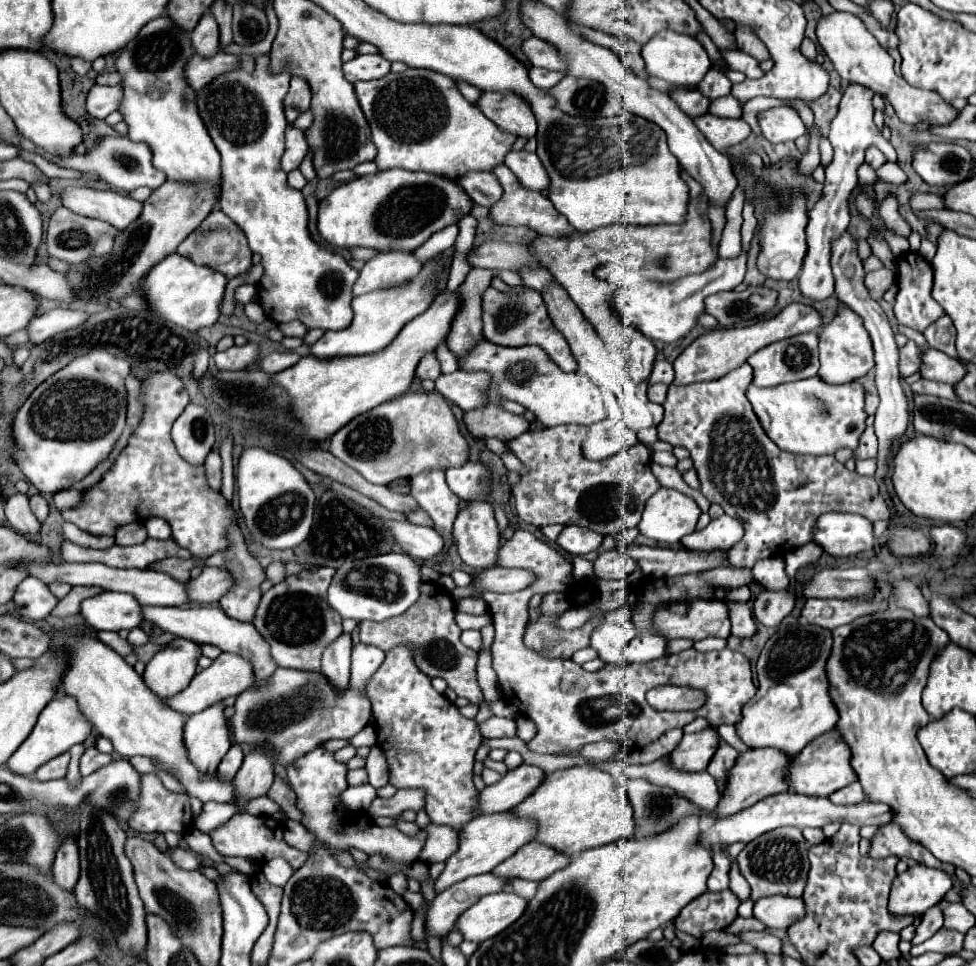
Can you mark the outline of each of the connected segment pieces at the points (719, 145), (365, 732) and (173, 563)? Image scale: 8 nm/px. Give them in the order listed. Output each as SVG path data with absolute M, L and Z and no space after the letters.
M706 113L694 119L694 123L704 133L704 137L714 145L714 149L722 153L750 135L750 127L744 119L722 119Z
M368 724L349 741L356 748L363 746L371 747L377 742L377 730L372 724Z
M170 557L170 559L164 559L164 561L158 561L158 563L150 565L148 569L168 573L168 575L174 577L176 581L184 581L184 583L188 583L188 579L190 579L190 569L196 567L196 565L204 567L204 561L196 561L196 559L176 559L176 557Z

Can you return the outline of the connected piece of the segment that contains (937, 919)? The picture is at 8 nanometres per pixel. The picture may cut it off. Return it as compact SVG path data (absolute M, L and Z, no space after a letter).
M934 907L934 909L930 909L930 911L922 917L920 925L916 927L916 935L914 935L914 939L912 939L912 945L924 943L924 941L930 939L940 927L942 927L942 911L940 911L938 907Z

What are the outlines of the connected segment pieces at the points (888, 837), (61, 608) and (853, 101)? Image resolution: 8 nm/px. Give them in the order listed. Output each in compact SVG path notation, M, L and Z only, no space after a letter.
M888 823L888 825L880 827L876 831L876 835L870 839L868 857L882 859L882 857L888 857L888 855L910 857L910 859L914 859L918 863L926 863L928 867L946 869L952 875L954 883L958 883L952 865L946 865L946 863L934 859L934 855L924 845L918 845L916 841L912 841L910 837L906 837L906 833L902 831L902 827L900 825L894 825L894 823Z
M72 587L72 591L58 601L58 605L54 607L52 615L54 617L70 617L70 615L78 615L80 613L80 603L88 597L94 597L102 593L102 589L98 587Z
M850 83L842 95L838 115L830 123L830 143L834 147L834 159L826 169L826 181L824 181L824 197L816 203L816 207L810 211L810 221L806 227L806 257L802 261L800 269L800 281L798 287L804 297L814 301L824 301L834 295L834 277L830 269L830 245L834 237L840 237L848 223L848 199L852 195L852 189L856 189L856 169L864 161L864 151L872 143L882 143L882 153L888 157L888 161L896 161L896 151L888 139L882 137L882 133L874 125L874 105L872 97L876 93L872 89L866 89L858 83Z

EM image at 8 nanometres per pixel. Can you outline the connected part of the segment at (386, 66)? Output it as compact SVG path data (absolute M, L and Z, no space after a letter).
M356 55L352 61L344 63L344 75L350 83L382 79L390 73L390 61L382 55Z

